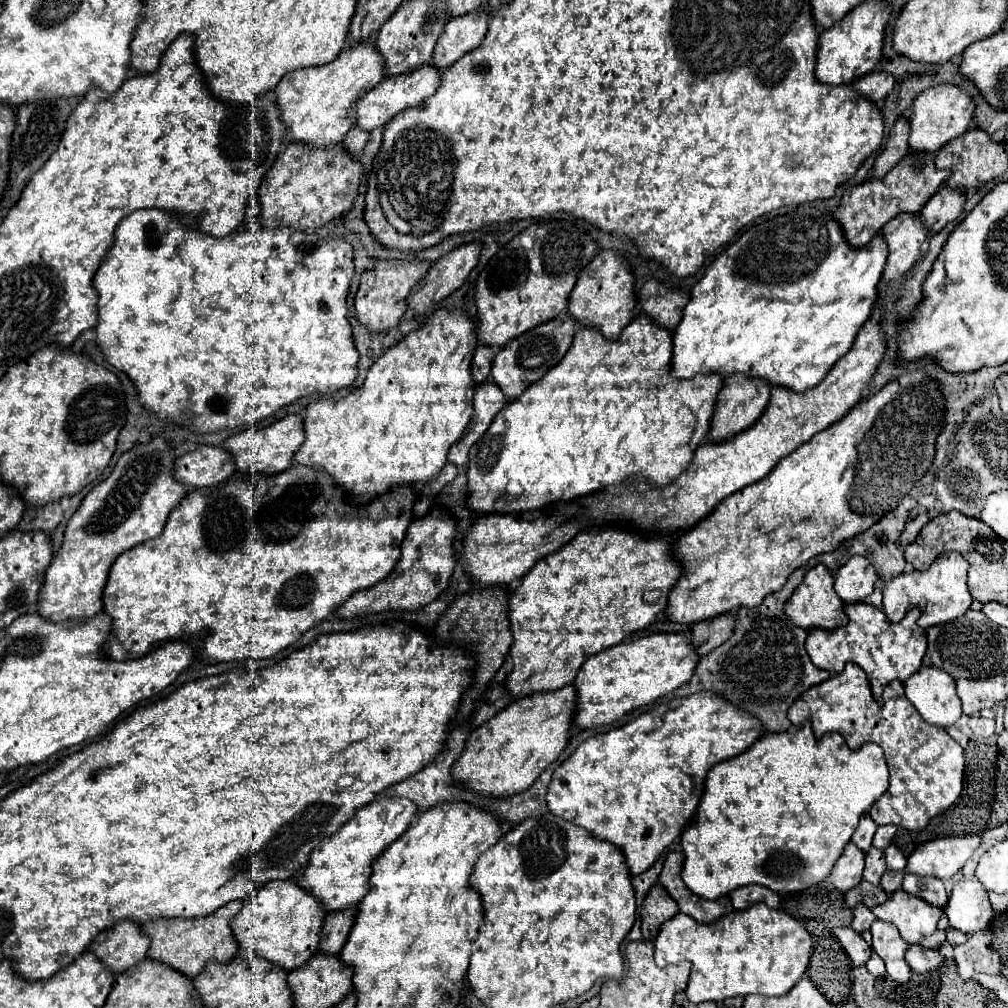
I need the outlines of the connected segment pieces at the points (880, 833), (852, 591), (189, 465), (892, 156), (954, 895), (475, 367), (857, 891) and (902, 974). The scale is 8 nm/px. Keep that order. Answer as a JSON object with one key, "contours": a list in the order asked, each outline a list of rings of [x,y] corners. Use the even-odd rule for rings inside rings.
{"contours":[[[[884,825],[884,827],[878,827],[878,831],[876,831],[876,835],[874,835],[872,845],[874,845],[876,849],[882,849],[882,851],[884,851],[884,849],[892,843],[894,833],[896,833],[896,827],[894,827],[894,825]]],[[[852,557],[834,575],[834,591],[844,601],[844,605],[864,601],[872,591],[878,575],[866,557]]],[[[198,445],[176,461],[174,477],[192,487],[212,487],[236,471],[230,451],[214,445]]],[[[900,117],[886,141],[886,149],[880,153],[880,157],[874,163],[874,177],[884,177],[908,151],[908,135],[910,135],[910,125],[906,117]]],[[[964,877],[952,887],[950,901],[944,911],[950,919],[950,927],[966,935],[986,929],[994,915],[988,893],[976,877]]],[[[480,343],[476,347],[474,353],[474,361],[472,361],[472,373],[474,373],[474,381],[476,385],[480,381],[486,381],[490,377],[490,369],[492,369],[492,361],[494,361],[494,349],[490,345]]],[[[862,881],[858,887],[850,889],[850,891],[844,895],[844,899],[846,899],[846,903],[848,903],[850,907],[856,907],[858,903],[864,903],[864,905],[868,905],[870,909],[874,909],[876,905],[884,903],[884,901],[888,899],[888,895],[884,893],[882,887],[876,887],[876,885],[872,885],[872,883],[868,883],[868,881]]],[[[874,921],[870,927],[872,933],[872,949],[884,959],[886,975],[890,975],[898,983],[906,983],[910,979],[910,967],[904,961],[904,953],[910,947],[894,925],[884,925],[884,921]]]]}

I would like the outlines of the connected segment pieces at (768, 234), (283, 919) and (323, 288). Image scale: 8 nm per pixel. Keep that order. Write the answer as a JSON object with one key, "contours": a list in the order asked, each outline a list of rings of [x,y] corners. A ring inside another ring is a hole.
{"contours":[[[[804,203],[798,207],[798,211],[790,211],[786,215],[776,215],[768,221],[762,221],[754,227],[750,227],[746,233],[742,233],[732,247],[726,247],[716,261],[706,269],[704,277],[694,285],[692,293],[690,293],[690,303],[684,309],[684,317],[680,321],[680,325],[674,329],[674,357],[672,357],[672,375],[678,379],[690,379],[698,373],[720,373],[720,375],[732,375],[734,371],[742,371],[750,377],[760,377],[770,381],[772,385],[782,385],[782,387],[790,387],[794,391],[804,391],[812,385],[818,385],[826,373],[836,365],[838,359],[842,359],[854,345],[854,339],[860,331],[860,327],[866,323],[866,319],[872,313],[874,303],[878,301],[878,283],[882,279],[884,273],[884,265],[888,259],[888,245],[882,237],[882,233],[878,233],[866,247],[852,247],[844,233],[842,233],[842,225],[824,209],[818,209],[810,203]]],[[[280,879],[264,885],[262,891],[244,905],[238,917],[234,917],[232,929],[244,949],[242,955],[264,957],[284,971],[292,971],[318,953],[324,917],[326,909],[320,899],[302,889],[294,879]]],[[[138,209],[124,217],[116,227],[116,241],[108,251],[106,261],[102,261],[100,269],[94,275],[94,287],[98,291],[98,345],[110,365],[128,373],[134,381],[140,403],[158,413],[162,419],[170,419],[194,431],[220,431],[228,427],[251,426],[274,415],[280,407],[312,395],[312,393],[330,393],[354,383],[358,375],[358,359],[360,353],[354,345],[352,325],[348,321],[348,291],[350,281],[354,277],[354,263],[352,263],[354,247],[344,241],[340,235],[320,235],[320,233],[306,233],[288,227],[264,229],[264,231],[234,231],[226,237],[212,237],[208,233],[200,233],[196,227],[190,227],[174,217],[174,213],[166,213],[162,209]]]]}

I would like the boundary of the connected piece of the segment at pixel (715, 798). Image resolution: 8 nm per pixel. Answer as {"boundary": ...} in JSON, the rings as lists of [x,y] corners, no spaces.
{"boundary":[[[804,725],[794,733],[788,733],[788,731],[764,733],[750,749],[746,749],[738,757],[728,759],[724,763],[718,763],[718,765],[714,765],[714,769],[710,769],[710,773],[706,777],[706,789],[704,789],[704,795],[700,799],[700,807],[682,833],[682,849],[684,849],[684,857],[686,857],[684,867],[682,867],[682,881],[686,883],[686,887],[690,891],[694,891],[698,897],[702,897],[706,901],[716,901],[722,895],[728,895],[730,891],[744,887],[744,885],[750,885],[750,883],[764,885],[776,893],[796,893],[796,891],[808,889],[812,885],[818,885],[830,875],[834,863],[842,855],[844,845],[850,841],[854,829],[858,827],[860,815],[866,813],[872,807],[872,803],[886,789],[888,789],[888,769],[886,769],[886,761],[884,761],[884,751],[876,743],[866,743],[858,751],[852,751],[840,733],[828,733],[822,739],[816,739],[810,725]]]}

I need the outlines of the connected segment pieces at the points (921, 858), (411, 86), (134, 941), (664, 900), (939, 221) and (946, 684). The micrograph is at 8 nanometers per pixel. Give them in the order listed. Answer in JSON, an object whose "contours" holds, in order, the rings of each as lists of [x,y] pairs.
{"contours":[[[[978,835],[940,837],[928,841],[919,845],[908,857],[906,873],[914,873],[920,877],[932,875],[942,881],[952,879],[958,871],[962,871],[964,863],[972,857],[978,845],[980,845]]],[[[426,63],[426,65],[420,65],[418,69],[414,69],[410,73],[402,73],[402,75],[384,79],[370,93],[366,93],[366,97],[362,97],[362,101],[358,101],[358,121],[356,121],[356,125],[362,127],[362,129],[372,131],[380,125],[386,125],[394,115],[398,115],[406,107],[420,105],[426,97],[434,95],[434,91],[440,87],[440,81],[442,81],[440,73],[442,71],[436,65]]],[[[122,919],[112,929],[102,931],[88,951],[92,951],[100,961],[104,961],[114,973],[122,973],[146,957],[150,939],[142,933],[140,925]]],[[[654,885],[644,901],[642,907],[642,935],[646,941],[654,941],[658,937],[658,931],[664,921],[674,917],[678,913],[676,901],[666,893],[662,885]]],[[[942,185],[942,189],[924,205],[920,217],[930,233],[940,231],[946,223],[954,221],[962,213],[964,203],[966,197],[962,189],[950,189],[948,185]]],[[[920,667],[918,673],[904,681],[904,691],[906,699],[930,725],[950,727],[962,717],[962,705],[956,695],[956,683],[942,669]]]]}

